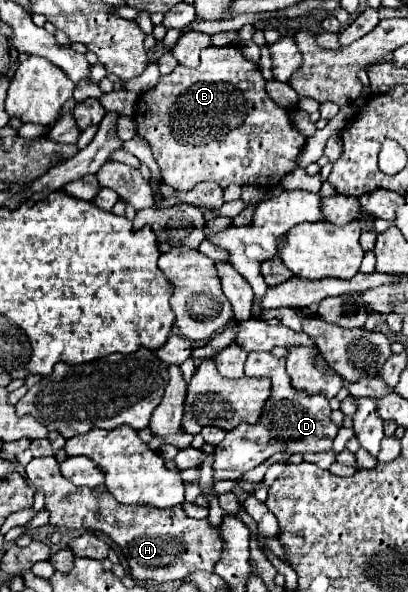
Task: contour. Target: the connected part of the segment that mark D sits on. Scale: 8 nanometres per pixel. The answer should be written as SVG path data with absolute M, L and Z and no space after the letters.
M250 352L246 360L246 376L270 376L274 384L274 396L268 398L264 414L258 424L240 424L216 448L214 470L240 470L248 472L268 460L276 452L304 454L304 452L328 452L338 434L336 424L330 420L330 406L322 394L306 396L290 388L290 376L286 372L286 360L276 358L270 352Z

